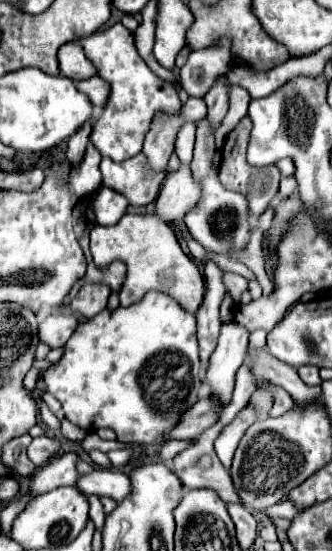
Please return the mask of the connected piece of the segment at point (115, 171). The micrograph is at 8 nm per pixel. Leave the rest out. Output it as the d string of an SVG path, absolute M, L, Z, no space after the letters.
M138 153L122 163L114 163L108 157L102 157L100 163L102 185L128 197L130 205L148 205L156 199L160 183L166 177L166 171L154 171L148 167L146 155Z

